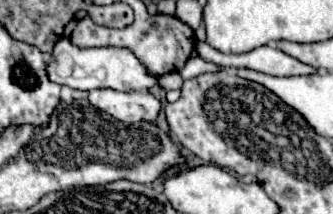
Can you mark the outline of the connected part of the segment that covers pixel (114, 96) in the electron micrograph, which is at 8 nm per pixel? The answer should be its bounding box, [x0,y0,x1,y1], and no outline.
[89,90,161,124]

